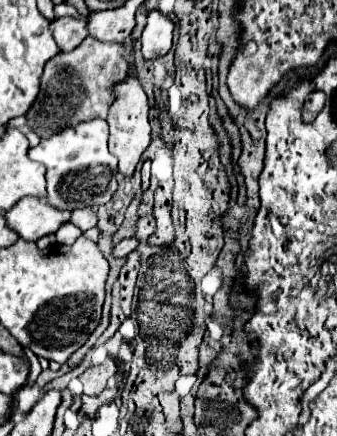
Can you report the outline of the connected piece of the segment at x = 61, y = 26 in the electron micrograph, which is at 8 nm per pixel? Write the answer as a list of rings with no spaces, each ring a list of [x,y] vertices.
[[[56,18],[54,22],[50,22],[50,32],[58,44],[60,50],[68,52],[74,50],[88,34],[86,34],[86,22],[78,20],[78,18]]]

